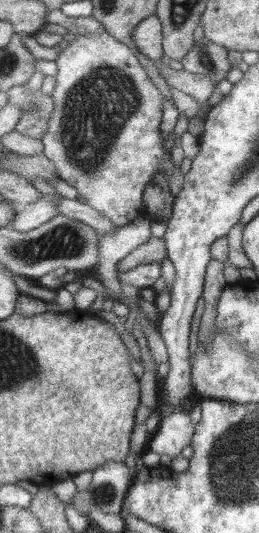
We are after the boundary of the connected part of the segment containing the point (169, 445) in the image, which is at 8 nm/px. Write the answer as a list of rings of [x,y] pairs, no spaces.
[[[182,408],[174,409],[161,419],[152,434],[152,439],[148,441],[147,449],[174,458],[181,454],[183,448],[191,444],[194,431],[195,424],[192,423],[190,414]]]

